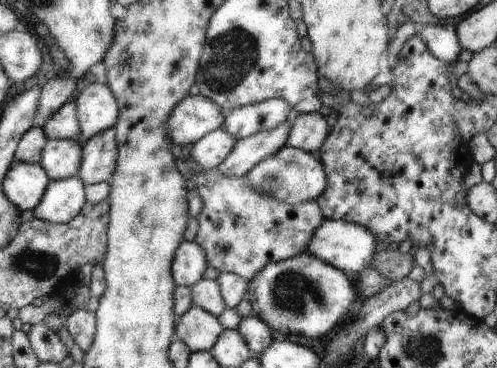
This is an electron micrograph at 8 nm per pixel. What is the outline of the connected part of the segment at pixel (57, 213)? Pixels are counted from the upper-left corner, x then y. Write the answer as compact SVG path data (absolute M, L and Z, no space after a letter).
M77 176L52 181L41 203L33 209L34 218L53 224L73 221L87 202L86 188Z

